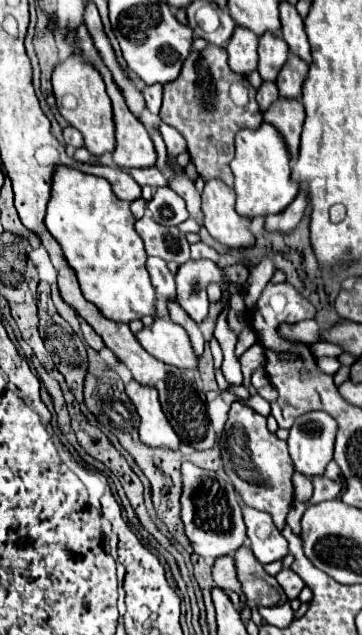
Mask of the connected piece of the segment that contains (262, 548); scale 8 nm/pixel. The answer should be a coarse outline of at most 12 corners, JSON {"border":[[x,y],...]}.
{"border":[[240,504],[251,551],[263,565],[287,555],[269,513]]}

